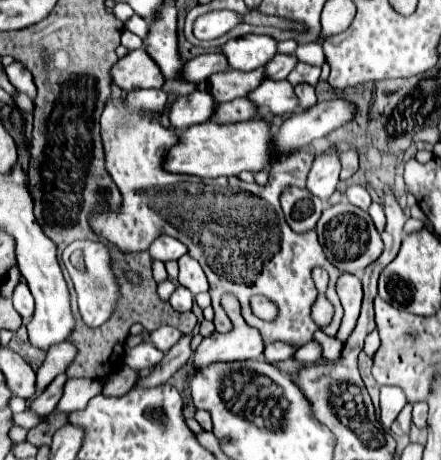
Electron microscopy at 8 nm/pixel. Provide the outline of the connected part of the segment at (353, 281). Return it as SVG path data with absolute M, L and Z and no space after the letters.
M343 273L339 277L339 283L337 283L337 293L341 297L341 305L345 309L345 315L343 315L343 321L341 321L341 327L335 335L335 339L339 341L345 341L355 323L357 323L357 317L359 317L359 309L361 309L361 297L363 297L363 289L361 289L361 281L351 275L351 273Z

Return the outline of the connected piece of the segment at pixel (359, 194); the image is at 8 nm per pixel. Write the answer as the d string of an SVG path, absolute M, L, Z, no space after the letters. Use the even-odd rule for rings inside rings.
M351 185L347 189L347 199L349 199L349 203L353 203L359 209L369 209L369 205L371 205L371 195L361 185Z

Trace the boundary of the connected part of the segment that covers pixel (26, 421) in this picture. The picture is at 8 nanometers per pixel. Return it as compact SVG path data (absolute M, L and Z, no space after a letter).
M27 409L27 411L19 413L19 415L15 415L13 419L15 419L15 425L27 427L27 429L33 429L33 427L37 427L39 423L43 423L43 421L45 421L45 417L43 417L43 415L39 415L39 413L35 413L33 409Z

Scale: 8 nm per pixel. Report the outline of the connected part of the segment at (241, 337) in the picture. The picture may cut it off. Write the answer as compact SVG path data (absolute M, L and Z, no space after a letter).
M235 315L233 329L229 333L211 333L195 351L195 367L205 367L213 361L243 361L265 359L263 339L255 327L249 327L245 319Z

